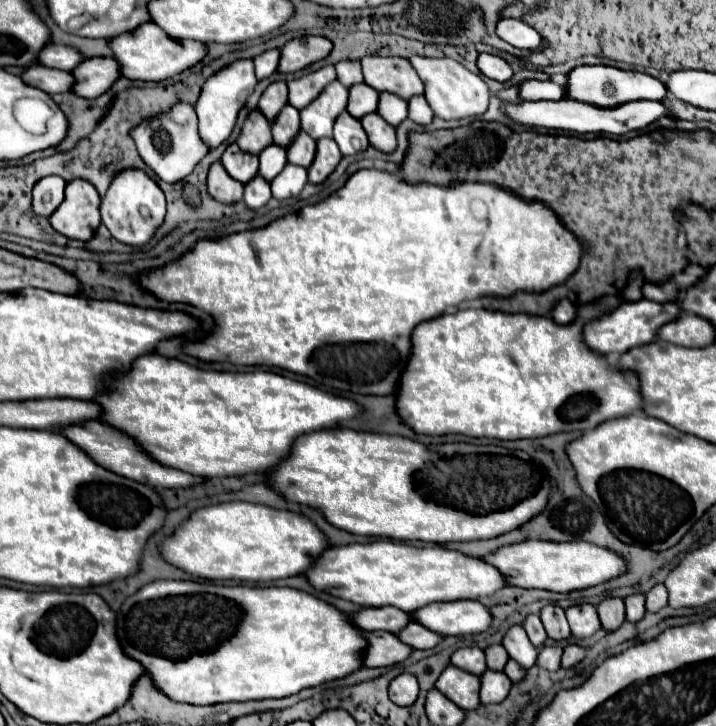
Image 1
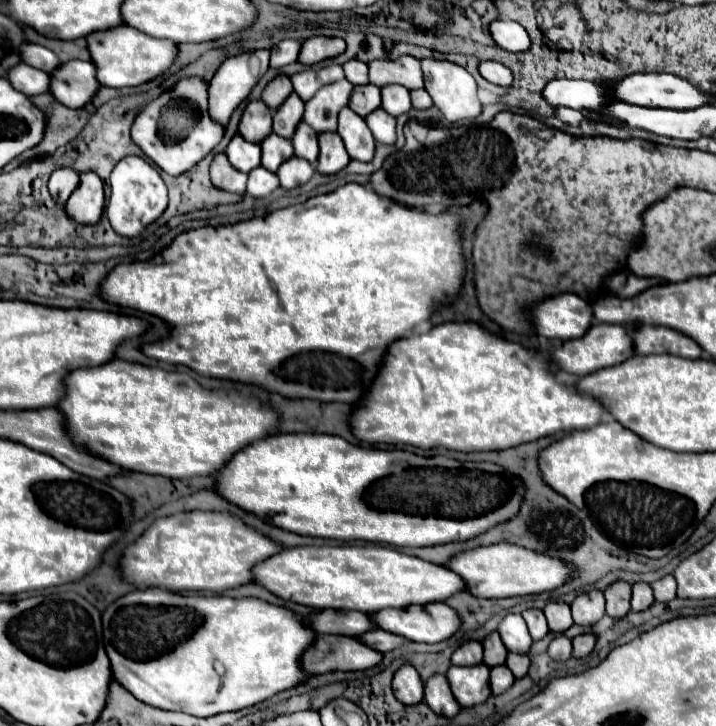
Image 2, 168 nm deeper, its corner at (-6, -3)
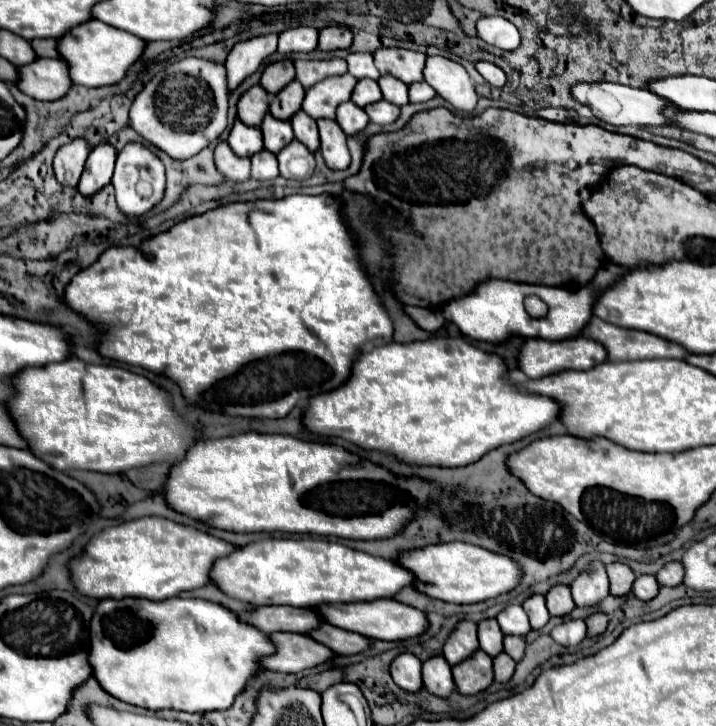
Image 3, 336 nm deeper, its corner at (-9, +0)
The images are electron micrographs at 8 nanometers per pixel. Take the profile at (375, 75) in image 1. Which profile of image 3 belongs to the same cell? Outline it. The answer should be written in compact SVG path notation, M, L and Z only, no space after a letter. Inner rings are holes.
M378 48L374 52L374 64L378 72L382 76L390 74L402 80L404 84L422 80L424 60L426 56L422 52L412 52L412 50L402 50L402 48Z

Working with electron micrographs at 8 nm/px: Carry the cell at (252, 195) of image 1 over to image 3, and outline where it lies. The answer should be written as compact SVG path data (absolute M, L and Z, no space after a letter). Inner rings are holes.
M256 152L252 158L252 178L256 180L274 180L278 176L278 160L272 152Z

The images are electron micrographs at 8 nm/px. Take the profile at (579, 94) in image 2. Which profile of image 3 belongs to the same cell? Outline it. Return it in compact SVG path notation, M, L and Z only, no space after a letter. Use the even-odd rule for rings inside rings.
M576 84L572 88L572 94L578 102L586 104L596 118L614 126L672 126L672 120L664 116L664 110L670 108L672 112L678 112L678 106L670 104L670 100L662 100L662 96L654 96L650 90L630 88L622 84Z

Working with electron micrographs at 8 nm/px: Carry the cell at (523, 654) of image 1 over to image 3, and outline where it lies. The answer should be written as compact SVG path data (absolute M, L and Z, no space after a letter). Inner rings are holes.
M520 604L506 606L498 616L496 616L500 628L504 634L514 634L514 636L526 636L530 632L528 616Z

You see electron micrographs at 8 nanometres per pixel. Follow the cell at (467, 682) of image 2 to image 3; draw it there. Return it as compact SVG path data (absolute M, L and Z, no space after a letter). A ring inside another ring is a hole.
M478 650L460 664L452 666L454 684L462 694L478 694L492 684L492 658Z

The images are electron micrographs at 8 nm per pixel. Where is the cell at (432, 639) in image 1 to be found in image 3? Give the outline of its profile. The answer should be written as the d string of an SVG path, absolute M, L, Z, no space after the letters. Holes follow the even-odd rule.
M322 624L322 628L314 628L314 632L308 632L308 636L318 640L320 644L326 644L334 654L358 654L370 646L370 638L334 628L330 624Z

